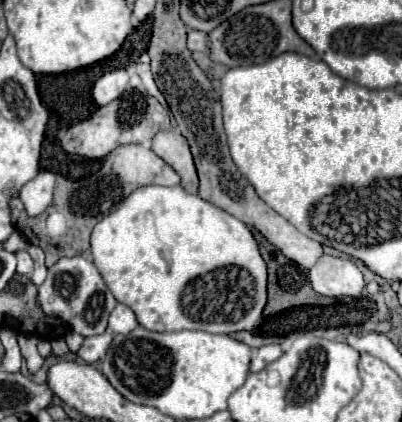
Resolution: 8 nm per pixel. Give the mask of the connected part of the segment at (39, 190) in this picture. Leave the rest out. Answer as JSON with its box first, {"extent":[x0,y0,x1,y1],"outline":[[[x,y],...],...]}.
{"extent":[18,170,56,216],"outline":[[[42,170],[42,172],[38,172],[36,178],[32,178],[30,182],[26,182],[20,188],[18,198],[22,200],[28,216],[38,216],[38,214],[42,214],[52,204],[54,180],[56,180],[54,172]]]}

